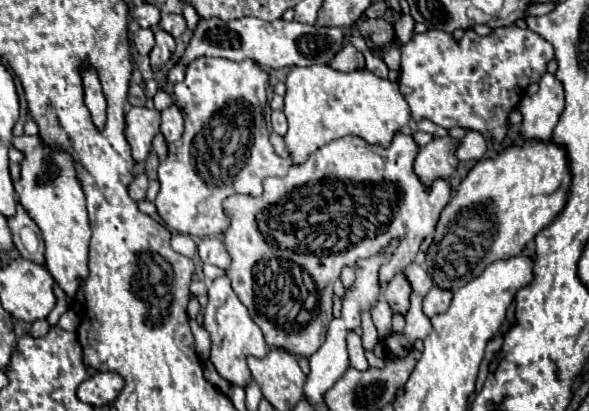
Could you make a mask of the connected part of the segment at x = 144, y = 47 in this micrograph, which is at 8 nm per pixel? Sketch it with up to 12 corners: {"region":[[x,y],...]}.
{"region":[[140,28],[132,42],[142,56],[154,46],[152,30]]}

